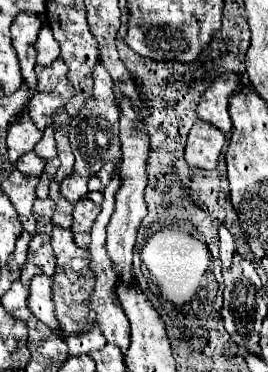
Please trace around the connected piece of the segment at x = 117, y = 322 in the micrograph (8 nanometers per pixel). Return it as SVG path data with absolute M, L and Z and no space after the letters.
M116 170L112 182L106 186L106 190L102 192L104 194L104 202L102 202L102 212L98 214L94 226L92 226L92 242L90 242L90 270L94 272L96 276L96 286L94 286L94 292L90 294L88 298L88 308L92 308L96 312L96 322L104 334L104 338L112 344L116 344L122 352L128 350L128 344L130 344L130 330L128 330L128 318L124 318L124 310L120 308L118 300L114 298L114 282L116 282L116 274L110 266L110 258L106 254L106 248L104 248L104 242L106 242L106 226L110 222L110 216L112 216L112 210L114 210L114 196L116 196L116 190L120 188L120 174Z

